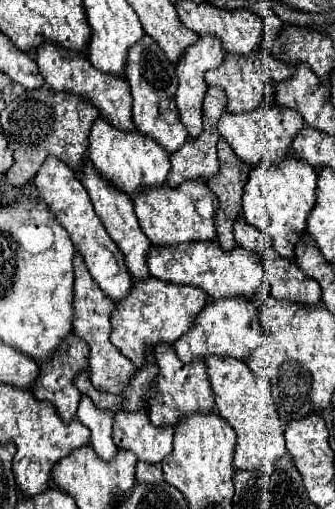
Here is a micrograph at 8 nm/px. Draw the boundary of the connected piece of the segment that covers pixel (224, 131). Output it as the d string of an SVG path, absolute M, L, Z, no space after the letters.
M265 101L251 113L225 111L217 123L217 131L227 139L237 157L251 167L257 167L261 161L281 161L289 153L291 141L301 131L301 127L303 117L299 117L299 113L291 113L291 109L279 109L275 101Z

